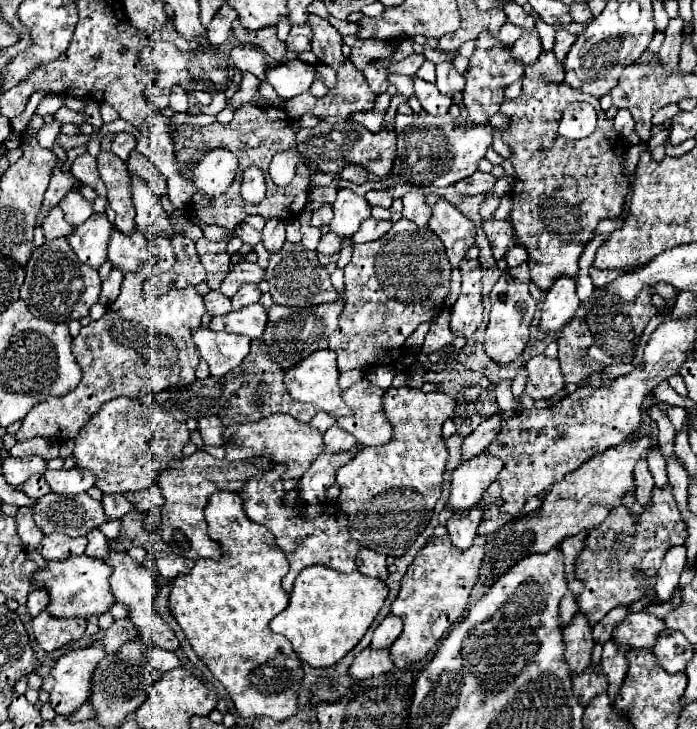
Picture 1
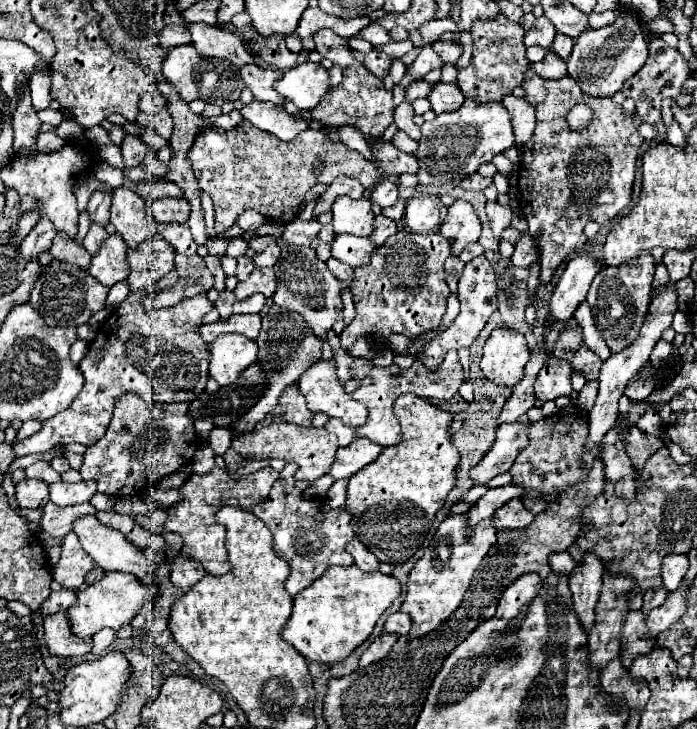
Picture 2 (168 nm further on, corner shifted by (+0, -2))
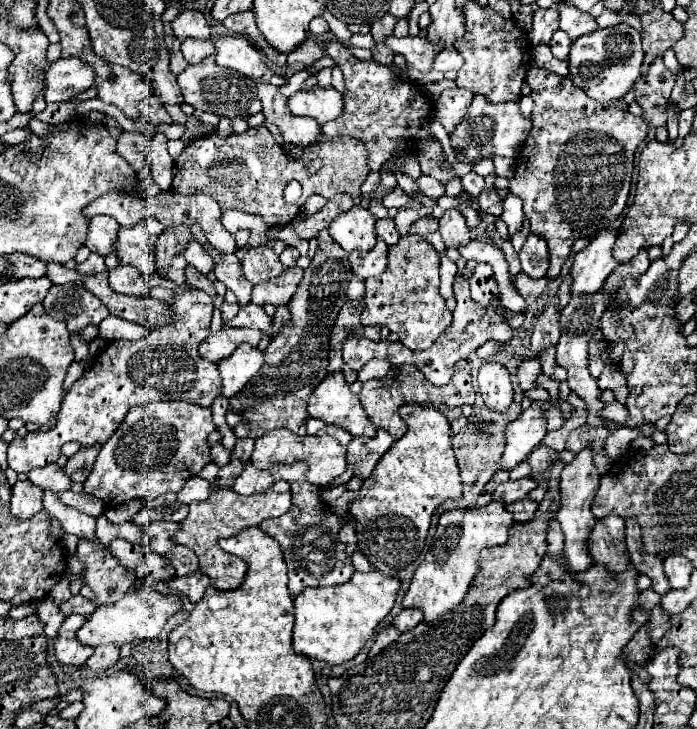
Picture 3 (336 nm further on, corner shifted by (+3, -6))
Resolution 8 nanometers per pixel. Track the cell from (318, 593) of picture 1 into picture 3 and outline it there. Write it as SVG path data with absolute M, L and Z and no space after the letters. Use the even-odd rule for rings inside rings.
M355 572L353 578L341 586L305 588L295 598L293 650L309 660L323 660L327 664L343 664L355 658L377 624L391 612L399 586L399 578L381 572Z

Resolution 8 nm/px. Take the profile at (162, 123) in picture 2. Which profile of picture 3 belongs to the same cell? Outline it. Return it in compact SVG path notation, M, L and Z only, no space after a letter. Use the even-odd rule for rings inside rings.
M155 134L149 140L149 176L153 178L153 182L167 192L173 180L171 168L173 168L173 160L167 154L167 136L165 134Z

